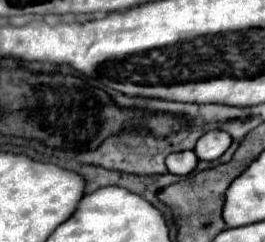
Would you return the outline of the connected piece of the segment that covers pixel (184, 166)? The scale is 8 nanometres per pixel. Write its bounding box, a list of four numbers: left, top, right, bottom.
[167,150,197,176]

